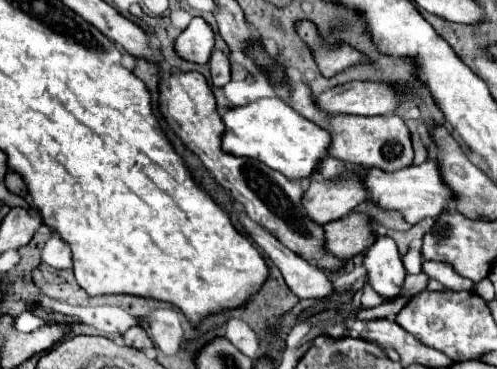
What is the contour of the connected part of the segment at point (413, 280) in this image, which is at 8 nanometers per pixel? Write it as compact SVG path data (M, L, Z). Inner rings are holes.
M423 272L421 274L407 274L405 276L405 282L403 282L403 288L401 288L401 294L405 294L405 296L415 296L417 292L423 292L425 290L425 284L427 284L427 276L423 276Z

